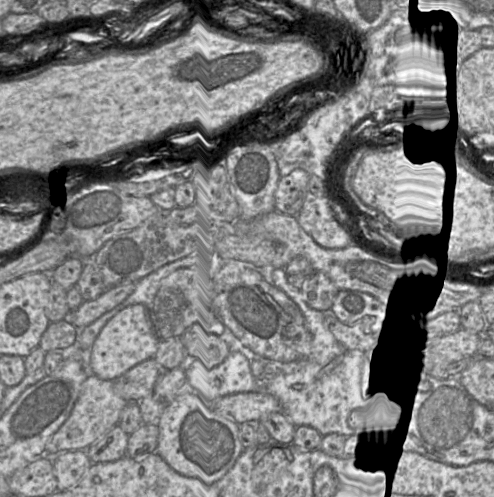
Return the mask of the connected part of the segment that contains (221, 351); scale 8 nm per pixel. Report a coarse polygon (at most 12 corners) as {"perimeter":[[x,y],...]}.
{"perimeter":[[198,323],[181,336],[186,354],[207,369],[230,353],[219,335]]}

